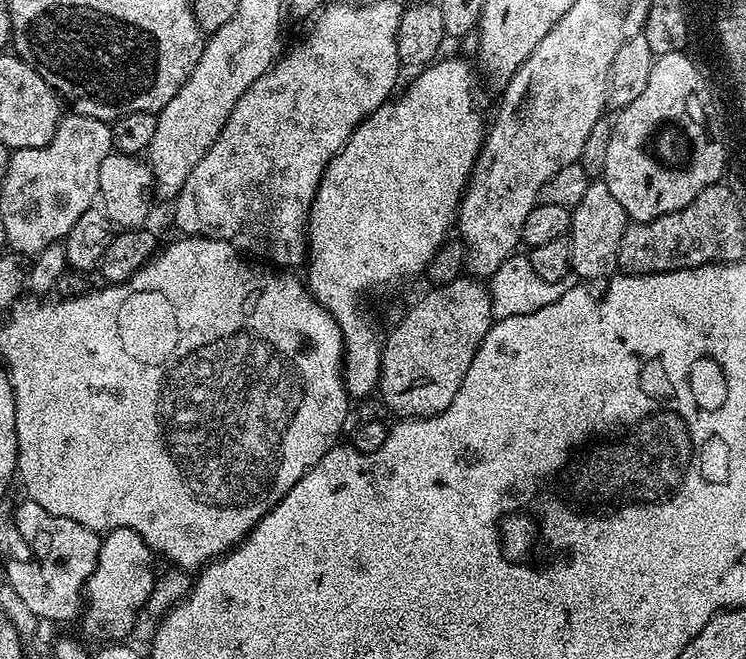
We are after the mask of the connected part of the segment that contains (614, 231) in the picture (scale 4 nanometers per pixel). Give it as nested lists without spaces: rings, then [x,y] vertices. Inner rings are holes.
[[[600,178],[589,182],[586,186],[586,194],[582,194],[582,202],[578,202],[576,207],[571,209],[571,228],[566,233],[571,271],[573,273],[576,271],[584,280],[607,281],[617,271],[619,246],[623,232],[626,231],[629,223],[626,210],[618,202],[618,198],[614,198],[614,194],[610,194],[610,186],[606,186],[603,179]]]

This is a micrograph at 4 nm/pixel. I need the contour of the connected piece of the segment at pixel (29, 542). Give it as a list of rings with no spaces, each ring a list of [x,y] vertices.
[[[24,498],[16,508],[14,514],[14,532],[20,535],[22,543],[28,547],[28,557],[25,560],[16,560],[8,568],[7,583],[11,584],[14,594],[26,602],[29,610],[34,610],[38,620],[52,622],[66,622],[81,613],[84,604],[84,589],[88,578],[96,569],[97,559],[100,557],[101,537],[95,530],[79,526],[74,520],[51,515],[43,510],[38,502]]]

